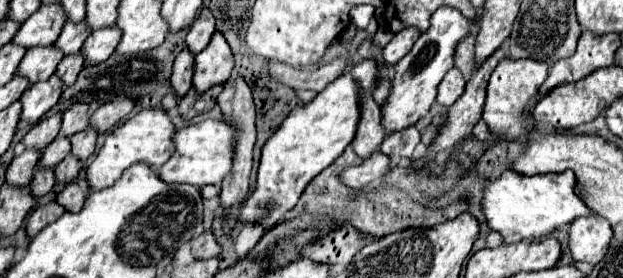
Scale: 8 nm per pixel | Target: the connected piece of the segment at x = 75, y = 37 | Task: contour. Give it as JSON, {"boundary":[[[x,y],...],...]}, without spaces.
{"boundary":[[[67,22],[55,42],[55,46],[59,46],[65,54],[73,54],[73,52],[79,52],[83,42],[87,40],[87,36],[91,34],[91,28],[87,26],[87,22],[79,22],[79,24],[73,24],[73,22]]]}

